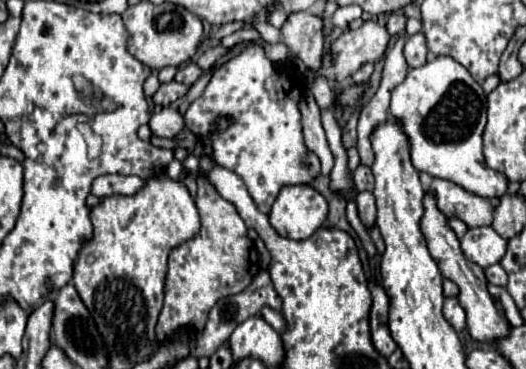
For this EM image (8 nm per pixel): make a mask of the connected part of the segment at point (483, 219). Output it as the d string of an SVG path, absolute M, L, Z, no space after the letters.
M439 178L433 180L431 192L435 192L437 206L447 218L459 218L469 228L489 226L493 220L489 198L483 198L449 180L439 180Z

